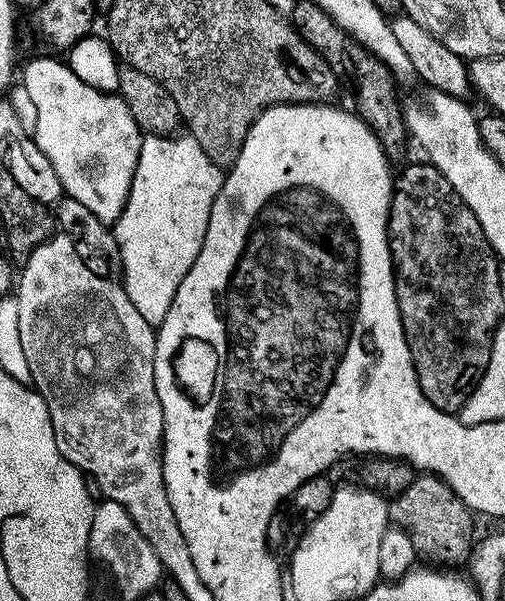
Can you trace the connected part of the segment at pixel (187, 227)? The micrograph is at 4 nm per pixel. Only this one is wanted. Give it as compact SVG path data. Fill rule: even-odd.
M149 135L142 140L129 198L112 231L121 252L125 294L139 306L149 325L159 327L165 322L183 275L191 271L222 180L223 170L207 159L193 137Z

